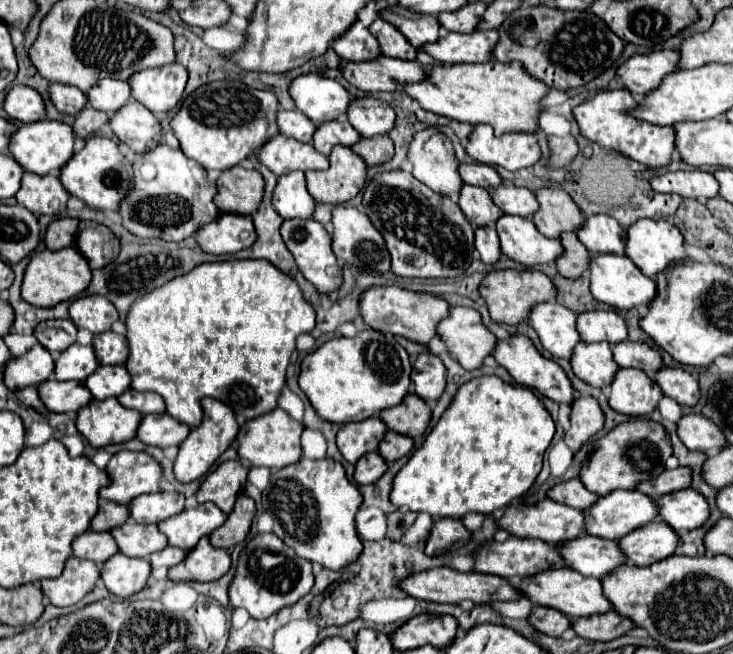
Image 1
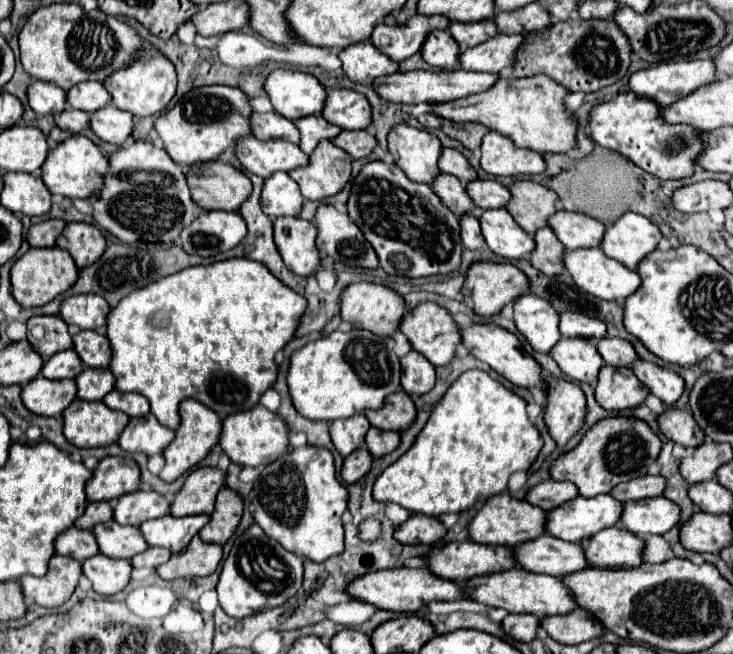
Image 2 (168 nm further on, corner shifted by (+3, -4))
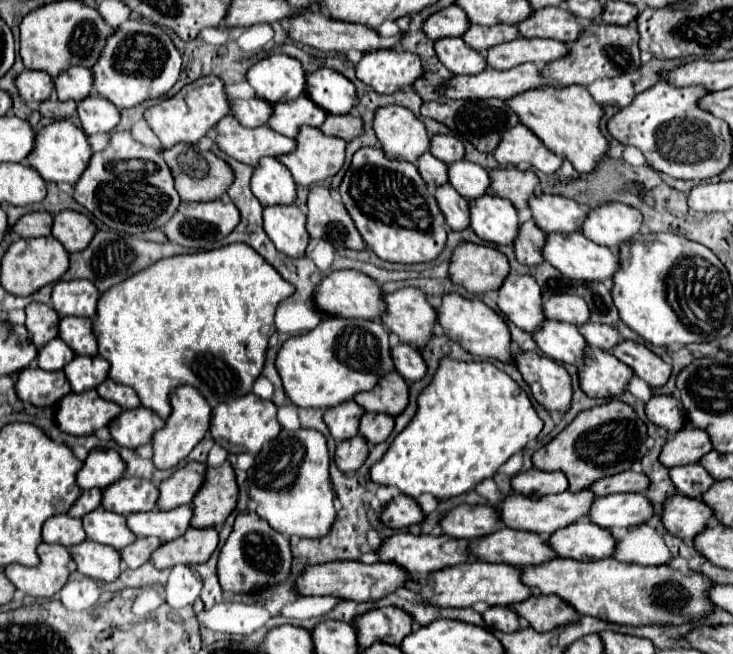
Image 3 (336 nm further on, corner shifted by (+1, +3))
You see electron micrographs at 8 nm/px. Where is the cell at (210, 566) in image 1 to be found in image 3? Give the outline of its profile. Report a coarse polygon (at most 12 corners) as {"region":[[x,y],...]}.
{"region":[[188,528],[178,540],[162,544],[156,568],[204,564],[218,548],[214,528]]}

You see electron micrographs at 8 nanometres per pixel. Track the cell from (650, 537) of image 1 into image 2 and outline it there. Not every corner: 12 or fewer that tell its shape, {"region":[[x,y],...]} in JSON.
{"region":[[620,527],[582,539],[588,567],[642,563],[644,541]]}

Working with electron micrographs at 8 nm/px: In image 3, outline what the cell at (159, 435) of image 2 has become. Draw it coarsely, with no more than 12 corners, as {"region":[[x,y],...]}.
{"region":[[148,408],[122,410],[110,422],[124,448],[152,444],[166,422]]}

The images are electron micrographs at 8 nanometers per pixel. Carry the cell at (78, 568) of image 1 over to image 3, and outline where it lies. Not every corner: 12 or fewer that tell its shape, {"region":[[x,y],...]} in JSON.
{"region":[[42,542],[40,564],[4,574],[28,596],[50,598],[70,578],[70,550]]}

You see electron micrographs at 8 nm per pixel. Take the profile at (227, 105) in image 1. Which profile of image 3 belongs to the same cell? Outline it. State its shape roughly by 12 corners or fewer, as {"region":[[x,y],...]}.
{"region":[[204,76],[144,112],[162,148],[196,144],[230,100]]}

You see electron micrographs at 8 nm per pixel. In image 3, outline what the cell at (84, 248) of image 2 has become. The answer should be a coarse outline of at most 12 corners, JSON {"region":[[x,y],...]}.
{"region":[[86,214],[54,216],[52,236],[68,252],[84,250],[98,232]]}

